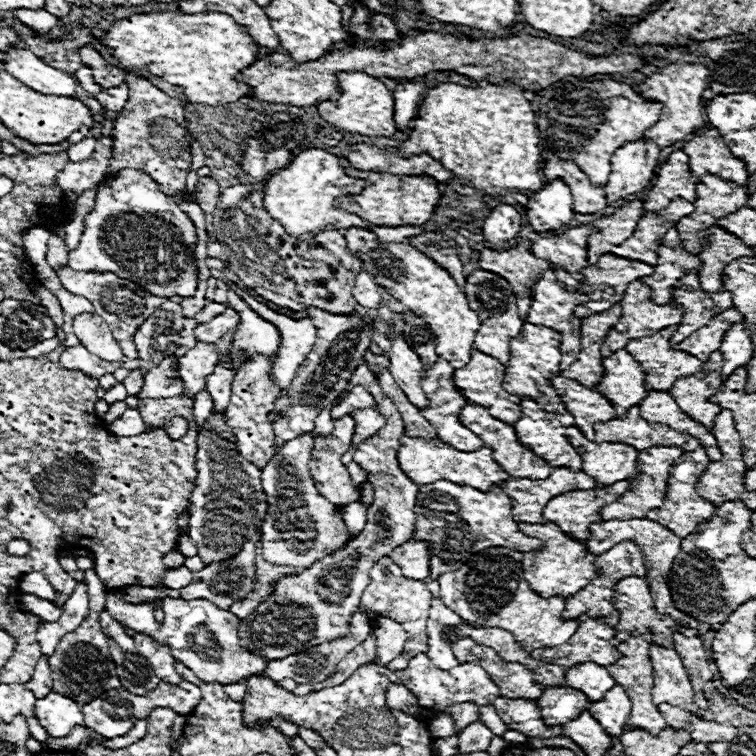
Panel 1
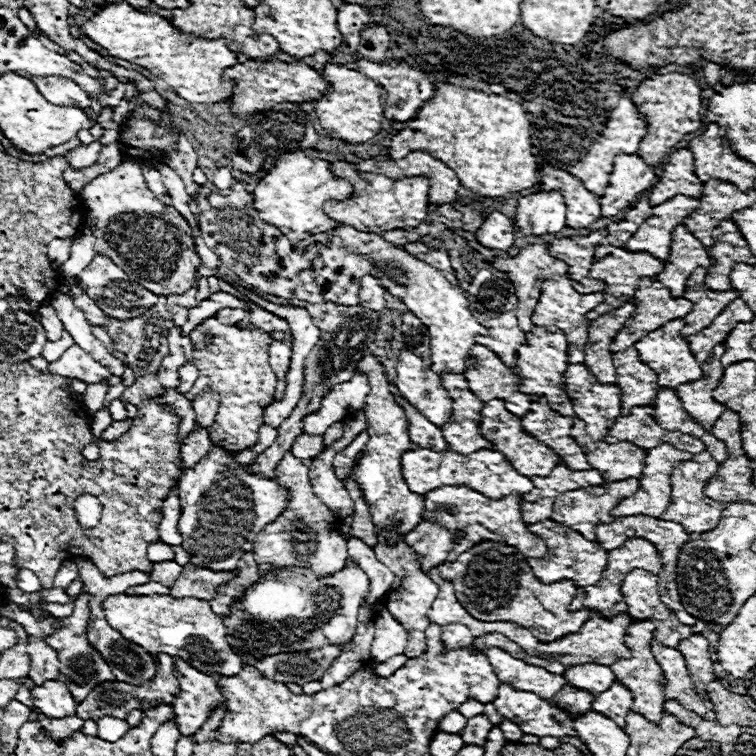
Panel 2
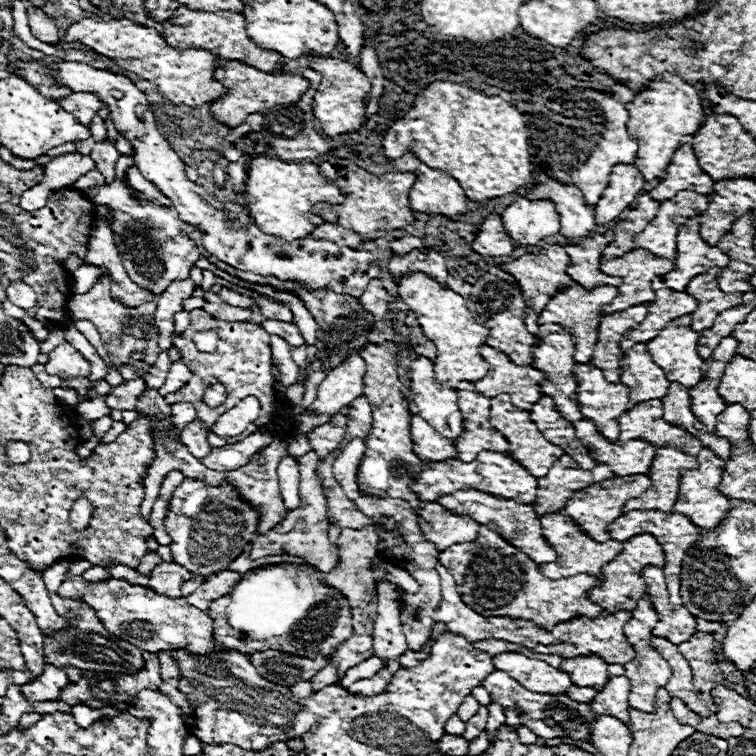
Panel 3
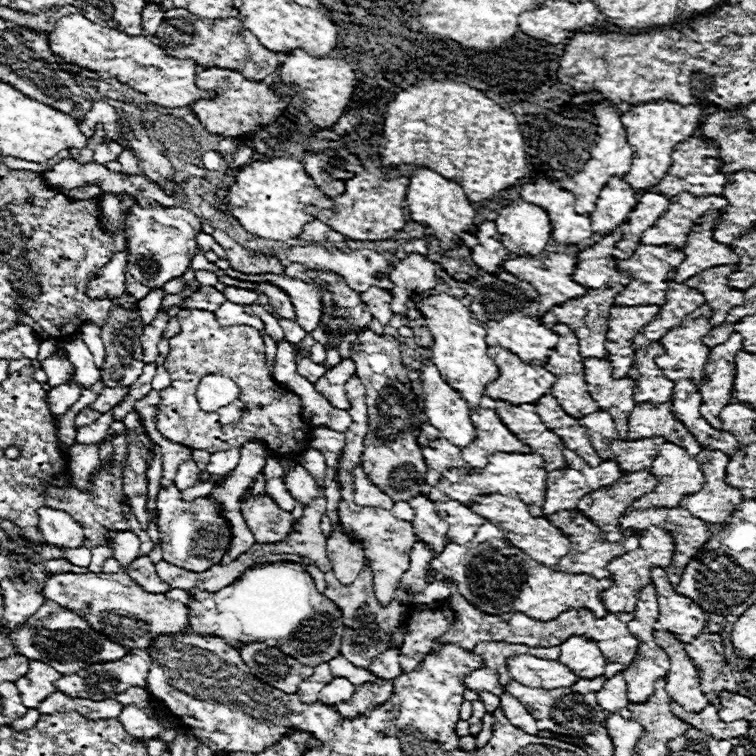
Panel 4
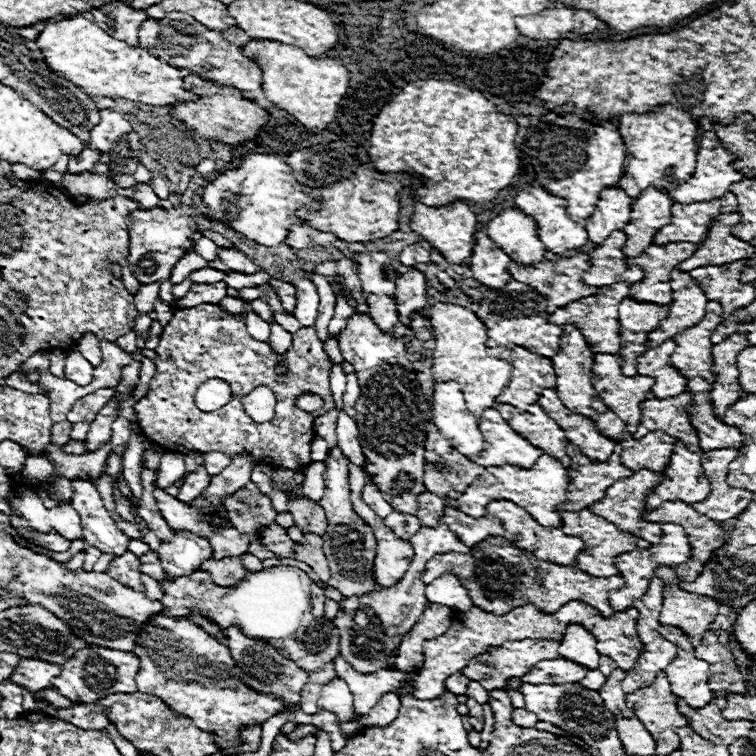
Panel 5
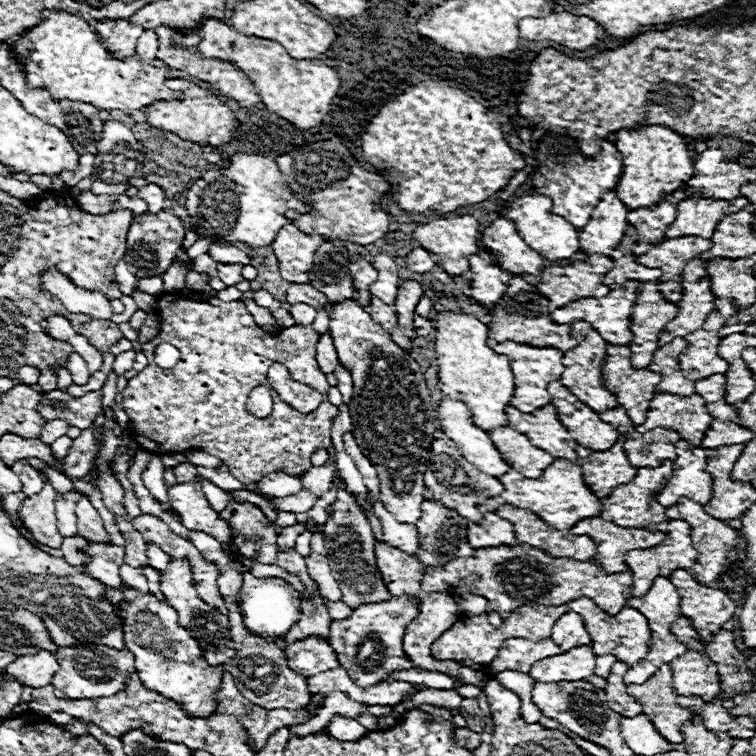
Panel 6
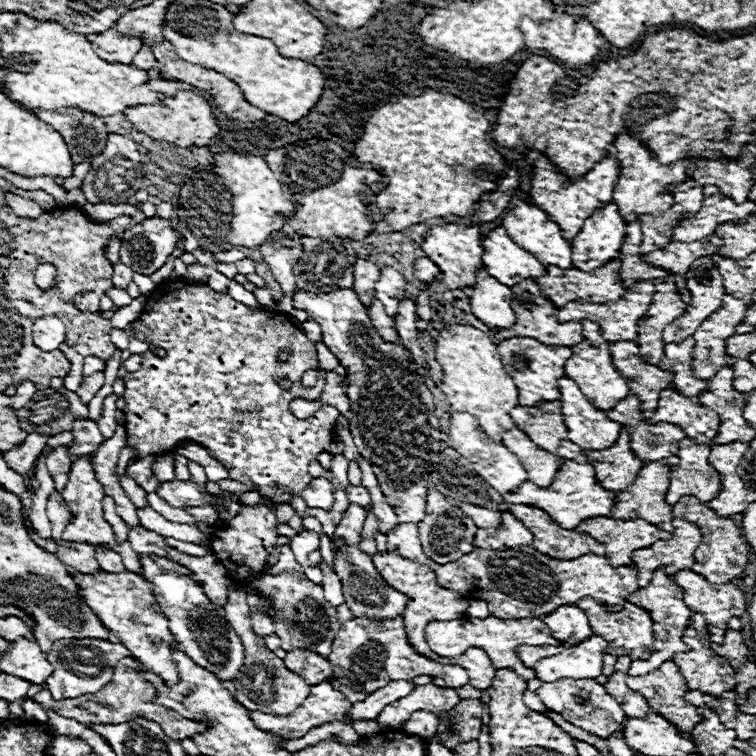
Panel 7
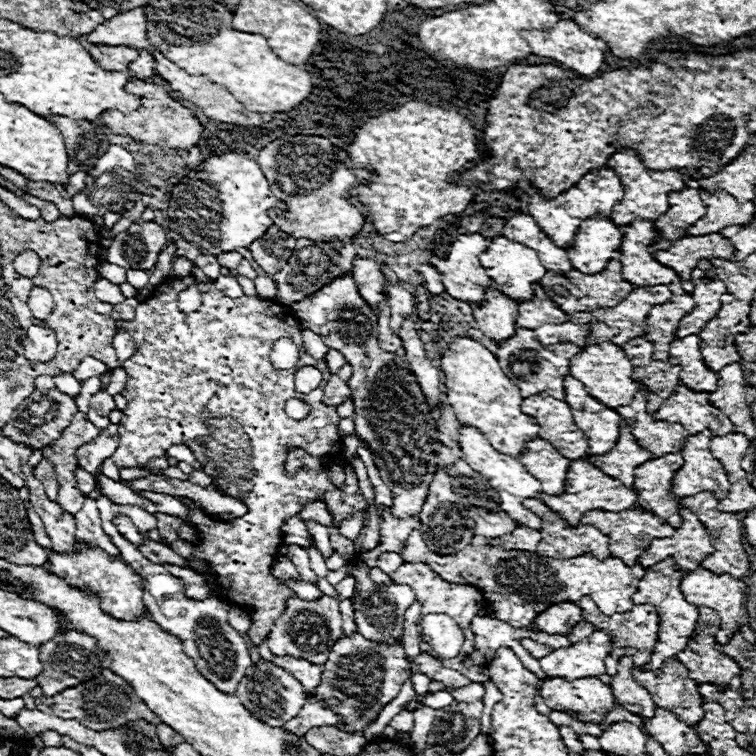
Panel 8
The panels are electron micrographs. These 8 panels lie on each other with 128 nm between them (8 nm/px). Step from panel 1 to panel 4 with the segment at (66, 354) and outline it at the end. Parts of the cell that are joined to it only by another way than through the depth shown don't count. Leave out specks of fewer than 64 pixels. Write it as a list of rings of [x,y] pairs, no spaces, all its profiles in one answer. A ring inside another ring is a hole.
[[[54,352],[50,358],[42,360],[42,370],[46,372],[50,386],[68,384],[74,374],[74,366],[66,360],[66,356],[60,356],[58,352]]]

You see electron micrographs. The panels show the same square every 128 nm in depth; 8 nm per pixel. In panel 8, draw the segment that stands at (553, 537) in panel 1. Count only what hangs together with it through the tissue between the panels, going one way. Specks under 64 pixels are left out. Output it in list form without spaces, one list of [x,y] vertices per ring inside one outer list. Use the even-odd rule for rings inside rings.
[[[634,508],[624,512],[590,510],[582,516],[580,524],[592,524],[600,528],[600,532],[610,538],[610,554],[614,558],[622,558],[632,550],[644,550],[654,538],[674,536],[674,528],[662,518]]]

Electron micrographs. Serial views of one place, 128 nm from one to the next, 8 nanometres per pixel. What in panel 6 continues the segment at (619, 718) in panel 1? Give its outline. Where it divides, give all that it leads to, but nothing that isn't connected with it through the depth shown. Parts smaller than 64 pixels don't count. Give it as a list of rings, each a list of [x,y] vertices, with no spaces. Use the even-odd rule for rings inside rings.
[[[616,662],[610,676],[606,678],[608,686],[604,688],[604,692],[608,692],[608,700],[610,700],[614,712],[620,712],[622,716],[638,716],[642,712],[642,706],[628,698],[626,686],[622,682],[626,670],[628,670],[628,666],[624,662]]]

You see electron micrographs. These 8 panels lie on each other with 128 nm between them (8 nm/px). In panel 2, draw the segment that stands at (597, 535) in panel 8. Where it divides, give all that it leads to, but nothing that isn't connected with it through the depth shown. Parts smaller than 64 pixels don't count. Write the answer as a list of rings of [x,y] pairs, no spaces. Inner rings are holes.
[[[440,486],[436,490],[430,490],[428,496],[424,496],[424,518],[436,520],[436,524],[448,528],[452,534],[456,532],[456,528],[462,530],[464,540],[468,540],[472,546],[490,540],[514,546],[526,558],[542,558],[548,554],[548,546],[538,536],[526,530],[518,496],[504,496],[502,500],[490,500],[466,486]]]

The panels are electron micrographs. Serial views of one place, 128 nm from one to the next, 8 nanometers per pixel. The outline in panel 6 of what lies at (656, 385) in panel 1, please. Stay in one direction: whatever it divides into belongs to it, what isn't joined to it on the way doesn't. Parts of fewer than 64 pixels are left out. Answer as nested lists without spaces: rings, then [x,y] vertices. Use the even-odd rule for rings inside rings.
[[[716,298],[714,312],[708,314],[708,320],[702,324],[700,330],[692,332],[692,336],[686,336],[688,342],[686,350],[678,356],[680,368],[684,368],[684,376],[688,380],[702,380],[704,376],[714,376],[716,372],[726,372],[728,366],[722,366],[722,358],[718,358],[718,330],[728,322],[730,316],[738,312],[734,300],[728,298]],[[726,312],[726,314],[722,314]],[[684,364],[684,366],[682,366]],[[688,364],[702,364],[702,366],[688,366]]]

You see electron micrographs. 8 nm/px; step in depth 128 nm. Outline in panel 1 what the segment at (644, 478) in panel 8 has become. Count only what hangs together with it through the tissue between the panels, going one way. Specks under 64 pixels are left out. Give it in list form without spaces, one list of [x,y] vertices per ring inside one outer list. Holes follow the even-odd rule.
[[[628,480],[616,482],[608,488],[596,488],[588,492],[566,492],[556,498],[552,498],[542,516],[546,520],[552,520],[554,524],[560,524],[562,532],[568,532],[574,540],[586,540],[588,538],[588,524],[602,520],[598,510],[604,504],[616,502],[626,490],[630,488]]]

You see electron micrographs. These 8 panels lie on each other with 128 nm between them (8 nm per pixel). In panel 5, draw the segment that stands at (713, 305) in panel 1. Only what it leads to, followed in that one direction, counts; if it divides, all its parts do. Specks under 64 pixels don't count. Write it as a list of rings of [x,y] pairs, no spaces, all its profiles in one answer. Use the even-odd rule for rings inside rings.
[[[738,260],[736,264],[700,267],[690,272],[696,284],[704,288],[708,300],[722,304],[724,318],[728,318],[736,308],[744,308],[754,300],[754,286],[740,284],[740,272],[744,266],[746,260]]]

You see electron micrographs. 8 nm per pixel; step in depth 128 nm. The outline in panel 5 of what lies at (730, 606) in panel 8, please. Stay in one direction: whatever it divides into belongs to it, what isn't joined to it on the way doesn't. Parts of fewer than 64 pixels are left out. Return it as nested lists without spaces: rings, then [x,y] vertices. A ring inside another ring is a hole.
[[[670,566],[656,568],[656,578],[664,582],[664,604],[660,610],[662,626],[676,626],[692,640],[700,640],[718,616],[720,604],[708,596],[684,592]]]

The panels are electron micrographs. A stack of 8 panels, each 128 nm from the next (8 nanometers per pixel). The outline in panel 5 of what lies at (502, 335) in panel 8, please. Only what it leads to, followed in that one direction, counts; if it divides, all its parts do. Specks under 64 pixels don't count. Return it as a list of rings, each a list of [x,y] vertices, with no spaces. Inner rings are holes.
[[[482,226],[476,232],[476,252],[472,252],[470,268],[478,282],[490,286],[490,288],[502,288],[512,276],[508,272],[510,258],[504,254],[486,232],[486,226]]]

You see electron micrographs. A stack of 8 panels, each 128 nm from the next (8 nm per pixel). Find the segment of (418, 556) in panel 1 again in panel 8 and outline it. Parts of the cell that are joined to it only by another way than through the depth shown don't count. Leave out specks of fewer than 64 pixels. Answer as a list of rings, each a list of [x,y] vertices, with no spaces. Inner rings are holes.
[[[518,524],[516,530],[500,538],[488,540],[490,546],[502,546],[504,550],[528,550],[528,552],[536,552],[538,542],[540,542],[540,530],[532,530],[524,524]]]

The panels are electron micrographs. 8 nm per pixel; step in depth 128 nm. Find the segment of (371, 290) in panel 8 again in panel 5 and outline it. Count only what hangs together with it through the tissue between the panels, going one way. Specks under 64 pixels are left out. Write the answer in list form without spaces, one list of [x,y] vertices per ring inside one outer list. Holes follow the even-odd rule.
[[[342,258],[342,260],[336,260],[336,262],[322,262],[322,264],[316,264],[312,268],[314,274],[322,274],[332,286],[334,290],[342,290],[350,300],[354,312],[364,312],[368,314],[368,304],[364,300],[364,292],[360,288],[360,280],[358,280],[358,274],[352,266],[350,260]]]

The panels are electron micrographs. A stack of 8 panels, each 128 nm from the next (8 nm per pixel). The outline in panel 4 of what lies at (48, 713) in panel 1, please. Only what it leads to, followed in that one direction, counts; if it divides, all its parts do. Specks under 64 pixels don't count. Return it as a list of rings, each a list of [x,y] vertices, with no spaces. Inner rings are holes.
[[[30,660],[30,670],[26,676],[16,680],[16,686],[22,694],[24,706],[26,708],[38,708],[38,704],[48,698],[52,692],[56,692],[54,682],[62,674],[56,672],[52,666],[40,662],[40,660]]]

